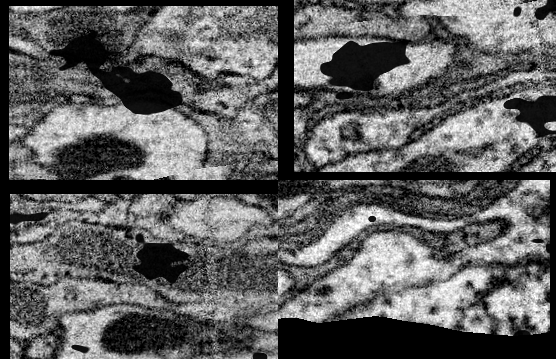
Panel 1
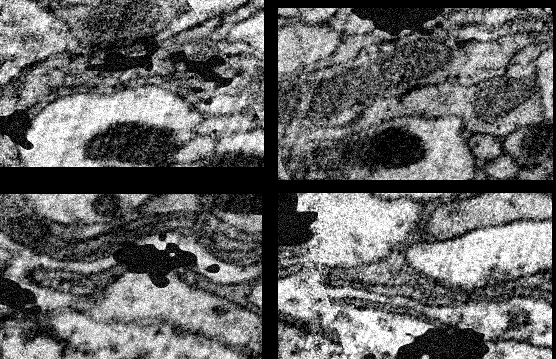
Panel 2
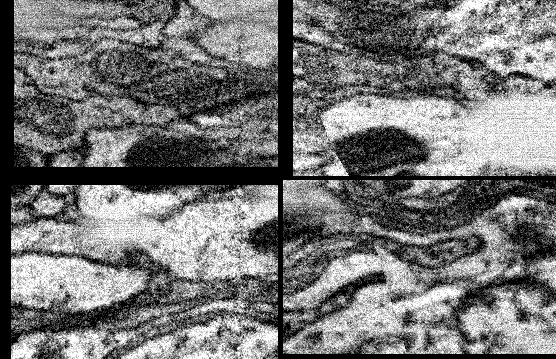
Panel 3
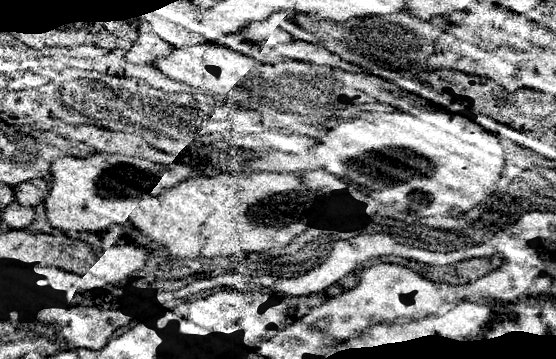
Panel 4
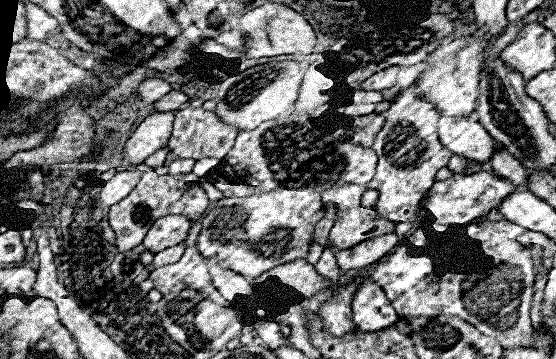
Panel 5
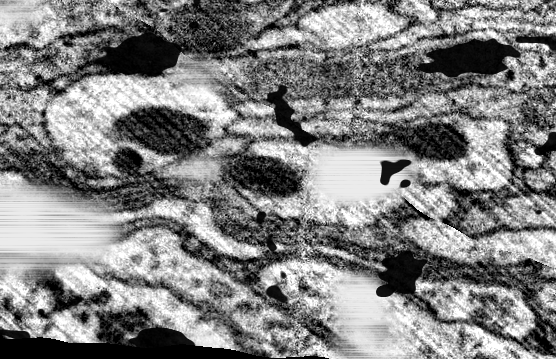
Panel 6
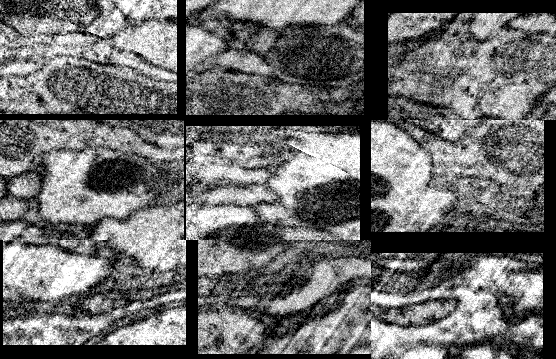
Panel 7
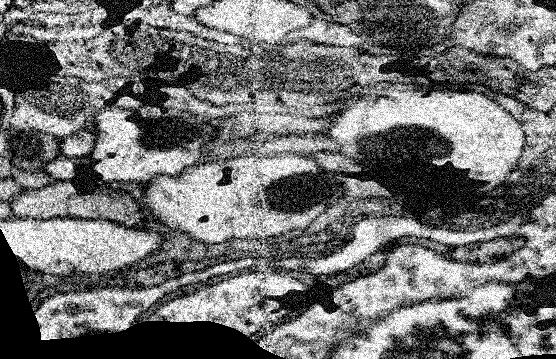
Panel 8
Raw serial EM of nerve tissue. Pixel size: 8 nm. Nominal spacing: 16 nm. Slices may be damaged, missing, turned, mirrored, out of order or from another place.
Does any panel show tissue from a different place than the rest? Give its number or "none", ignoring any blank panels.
5

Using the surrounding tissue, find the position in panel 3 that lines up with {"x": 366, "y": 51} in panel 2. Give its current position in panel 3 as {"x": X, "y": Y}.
{"x": 174, "y": 55}

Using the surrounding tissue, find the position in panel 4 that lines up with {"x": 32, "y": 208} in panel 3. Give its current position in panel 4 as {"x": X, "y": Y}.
{"x": 3, "y": 220}

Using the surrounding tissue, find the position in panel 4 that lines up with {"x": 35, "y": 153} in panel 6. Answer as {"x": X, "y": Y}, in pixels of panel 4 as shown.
{"x": 511, "y": 195}

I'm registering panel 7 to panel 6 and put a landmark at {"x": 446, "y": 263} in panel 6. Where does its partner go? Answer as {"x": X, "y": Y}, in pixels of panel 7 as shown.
{"x": 68, "y": 301}

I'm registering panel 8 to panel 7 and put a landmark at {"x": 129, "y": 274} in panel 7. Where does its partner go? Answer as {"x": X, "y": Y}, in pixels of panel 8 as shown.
{"x": 180, "y": 247}

